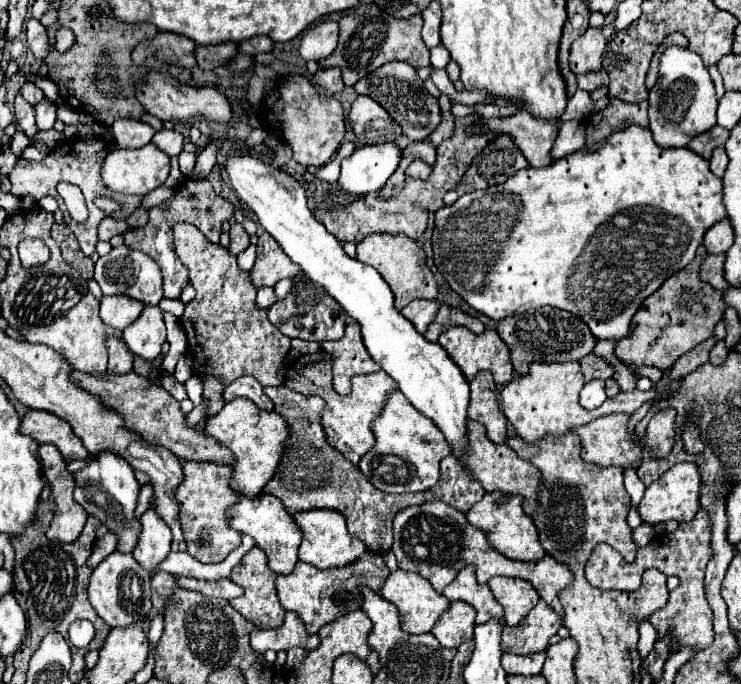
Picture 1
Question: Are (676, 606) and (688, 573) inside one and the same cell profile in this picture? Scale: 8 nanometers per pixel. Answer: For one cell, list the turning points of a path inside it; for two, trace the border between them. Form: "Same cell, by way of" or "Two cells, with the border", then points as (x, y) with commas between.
Same cell, by way of (680, 599)

